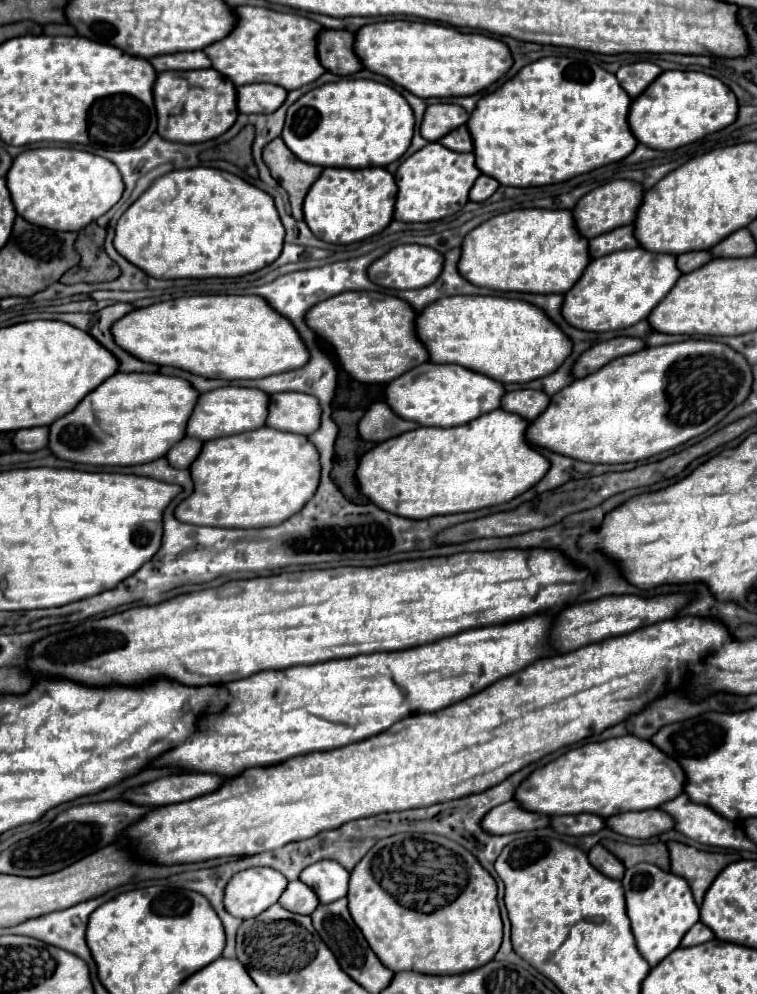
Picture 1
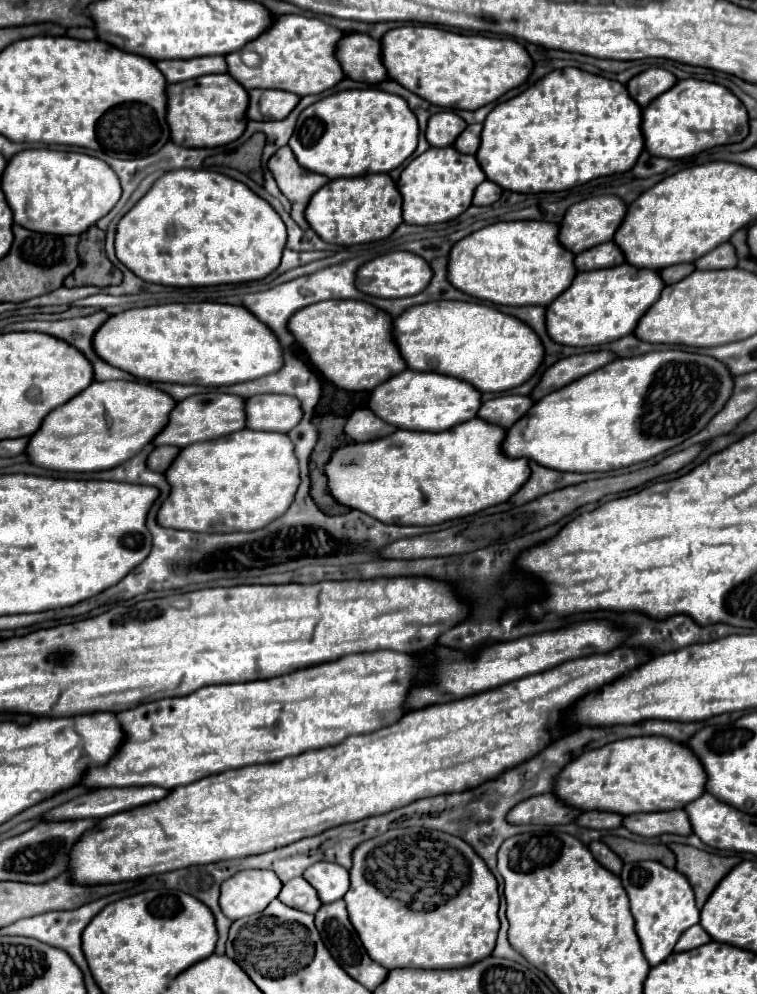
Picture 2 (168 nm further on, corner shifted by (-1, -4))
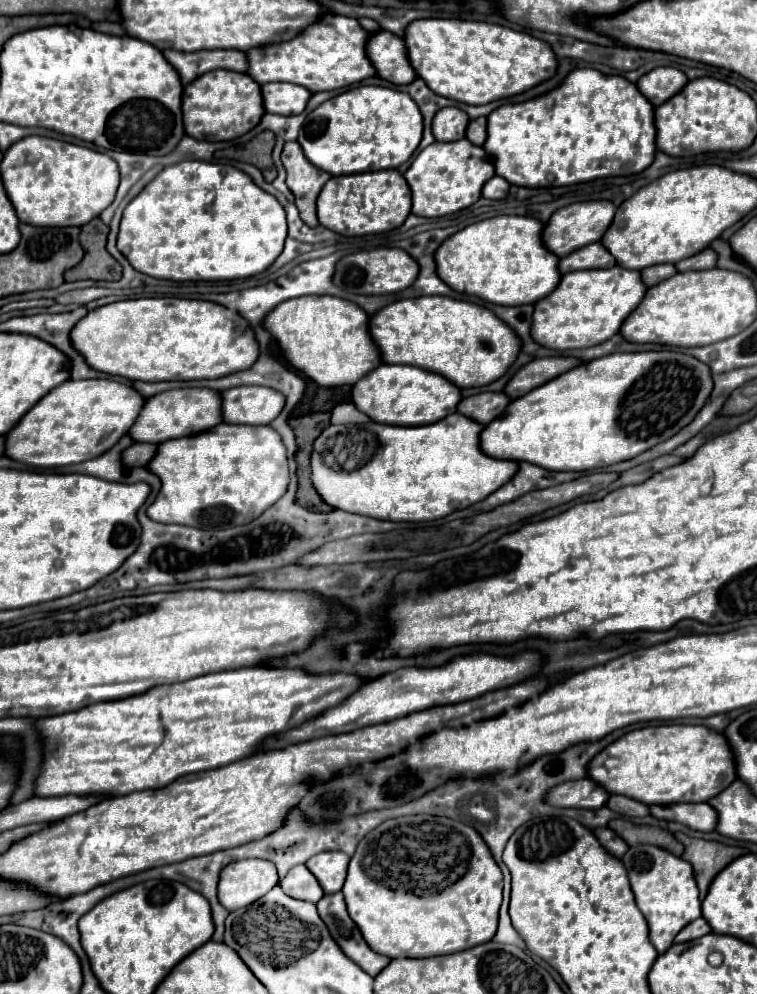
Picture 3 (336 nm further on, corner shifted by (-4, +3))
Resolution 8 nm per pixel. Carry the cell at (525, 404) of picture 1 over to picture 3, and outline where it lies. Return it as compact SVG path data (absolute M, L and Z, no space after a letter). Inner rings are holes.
M481 392L475 396L467 396L457 404L457 412L479 422L489 424L497 416L501 416L511 400L503 392Z

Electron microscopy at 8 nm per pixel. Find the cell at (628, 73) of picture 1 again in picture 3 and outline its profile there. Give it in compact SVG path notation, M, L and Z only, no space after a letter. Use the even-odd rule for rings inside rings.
M665 66L665 68L655 68L649 74L645 74L637 82L637 88L647 96L647 100L653 106L659 106L661 102L667 102L671 96L675 96L687 82L689 78L681 70Z

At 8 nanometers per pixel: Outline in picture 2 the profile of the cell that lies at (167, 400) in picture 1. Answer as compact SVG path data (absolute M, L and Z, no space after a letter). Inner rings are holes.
M96 381L44 419L40 431L30 437L26 453L32 463L54 471L88 473L118 467L118 463L126 463L126 459L132 459L150 445L150 439L162 431L162 423L166 423L174 403L168 393L150 383Z

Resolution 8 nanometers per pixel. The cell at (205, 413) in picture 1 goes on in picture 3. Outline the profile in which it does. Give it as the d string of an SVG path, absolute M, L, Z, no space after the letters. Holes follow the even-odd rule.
M179 388L155 394L145 400L137 420L129 428L129 436L135 442L161 444L171 438L191 436L197 432L205 432L221 422L221 396L209 388Z

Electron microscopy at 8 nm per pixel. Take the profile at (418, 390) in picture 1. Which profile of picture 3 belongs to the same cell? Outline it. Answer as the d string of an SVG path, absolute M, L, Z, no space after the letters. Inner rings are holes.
M381 364L373 372L357 380L357 384L353 384L351 400L355 408L367 414L373 422L395 424L395 426L423 426L453 414L461 400L461 392L447 378L427 372L423 368Z

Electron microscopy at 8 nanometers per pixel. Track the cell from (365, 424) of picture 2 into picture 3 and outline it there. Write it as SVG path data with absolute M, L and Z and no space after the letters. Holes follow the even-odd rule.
M351 402L337 404L331 410L331 424L365 424L365 422L369 422L369 418L357 408L353 408Z

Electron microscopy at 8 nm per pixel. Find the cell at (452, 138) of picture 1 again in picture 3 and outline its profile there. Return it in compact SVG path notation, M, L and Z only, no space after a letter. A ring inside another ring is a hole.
M477 118L477 120L469 122L467 140L477 146L483 146L483 142L487 140L487 118Z

